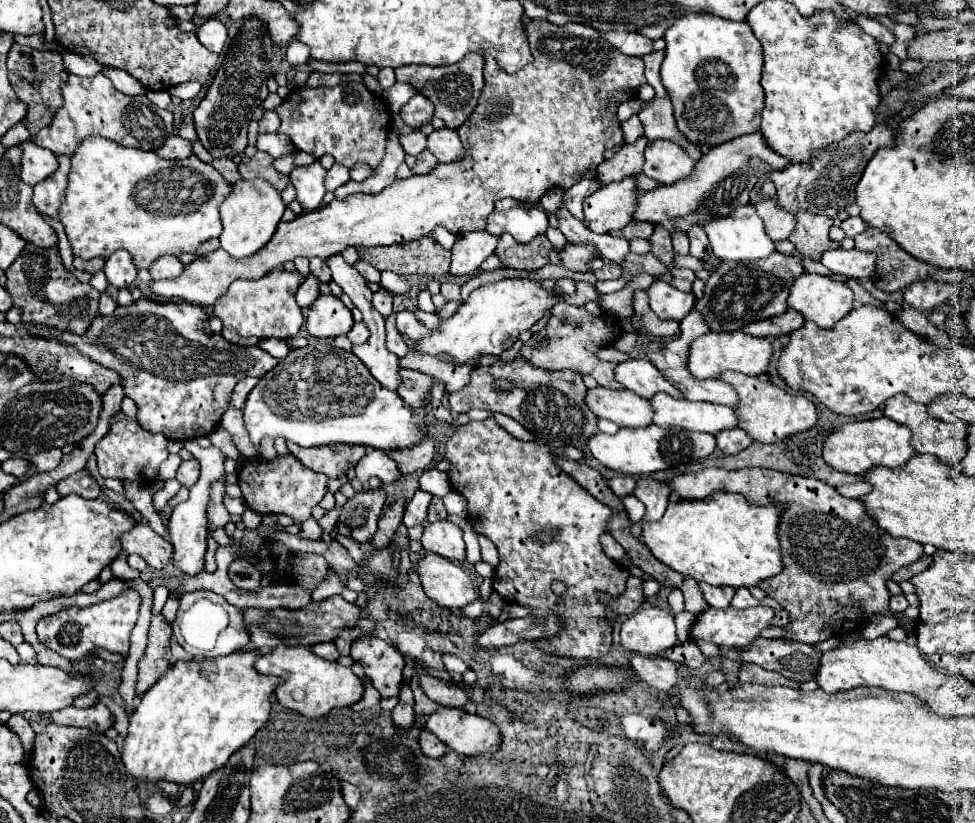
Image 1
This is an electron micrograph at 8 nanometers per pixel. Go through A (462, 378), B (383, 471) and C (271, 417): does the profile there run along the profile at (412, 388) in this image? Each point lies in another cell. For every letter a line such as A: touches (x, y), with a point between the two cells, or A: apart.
A: touches (418, 371)
B: apart
C: touches (407, 404)

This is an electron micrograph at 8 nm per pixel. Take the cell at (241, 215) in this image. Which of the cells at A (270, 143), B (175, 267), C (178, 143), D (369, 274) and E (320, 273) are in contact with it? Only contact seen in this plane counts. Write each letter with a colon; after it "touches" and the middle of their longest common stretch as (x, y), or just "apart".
A: apart
B: apart
C: apart
D: apart
E: apart

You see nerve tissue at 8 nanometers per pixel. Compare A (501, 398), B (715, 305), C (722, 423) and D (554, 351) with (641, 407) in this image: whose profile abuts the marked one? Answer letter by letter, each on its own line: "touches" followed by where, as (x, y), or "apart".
A: touches (588, 405)
B: apart
C: touches (652, 410)
D: touches (609, 387)

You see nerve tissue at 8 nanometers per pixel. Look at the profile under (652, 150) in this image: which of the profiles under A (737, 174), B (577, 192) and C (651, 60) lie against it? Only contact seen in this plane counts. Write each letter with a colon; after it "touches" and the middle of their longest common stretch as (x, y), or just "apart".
A: touches (682, 178)
B: apart
C: apart

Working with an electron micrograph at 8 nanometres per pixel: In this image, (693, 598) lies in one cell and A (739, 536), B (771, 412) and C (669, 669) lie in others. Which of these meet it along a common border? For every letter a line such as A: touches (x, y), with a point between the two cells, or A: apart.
A: touches (692, 578)
B: apart
C: apart

